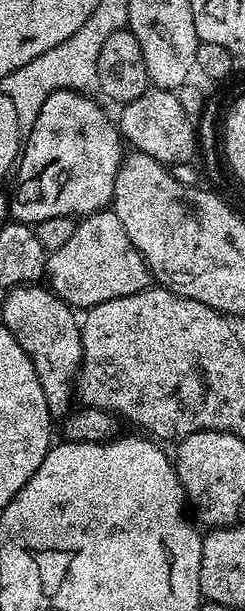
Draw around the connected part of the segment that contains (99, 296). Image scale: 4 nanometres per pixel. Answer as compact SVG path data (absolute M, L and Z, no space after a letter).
M111 210L93 212L77 223L74 235L46 260L46 280L53 292L73 309L87 310L126 294L138 294L153 283L142 254L135 248L126 229Z

